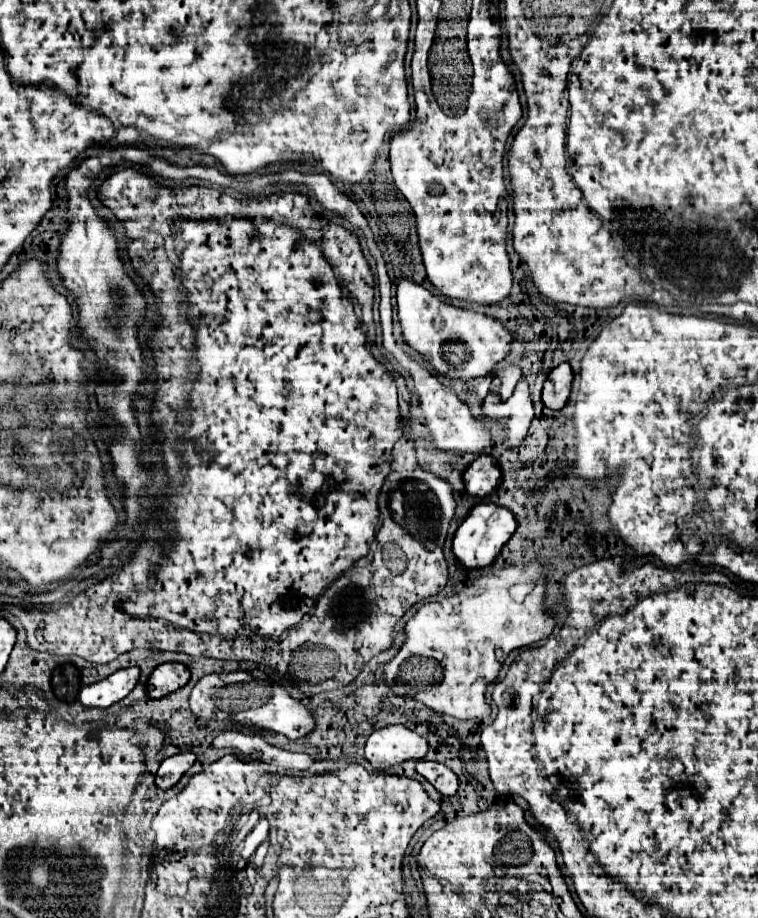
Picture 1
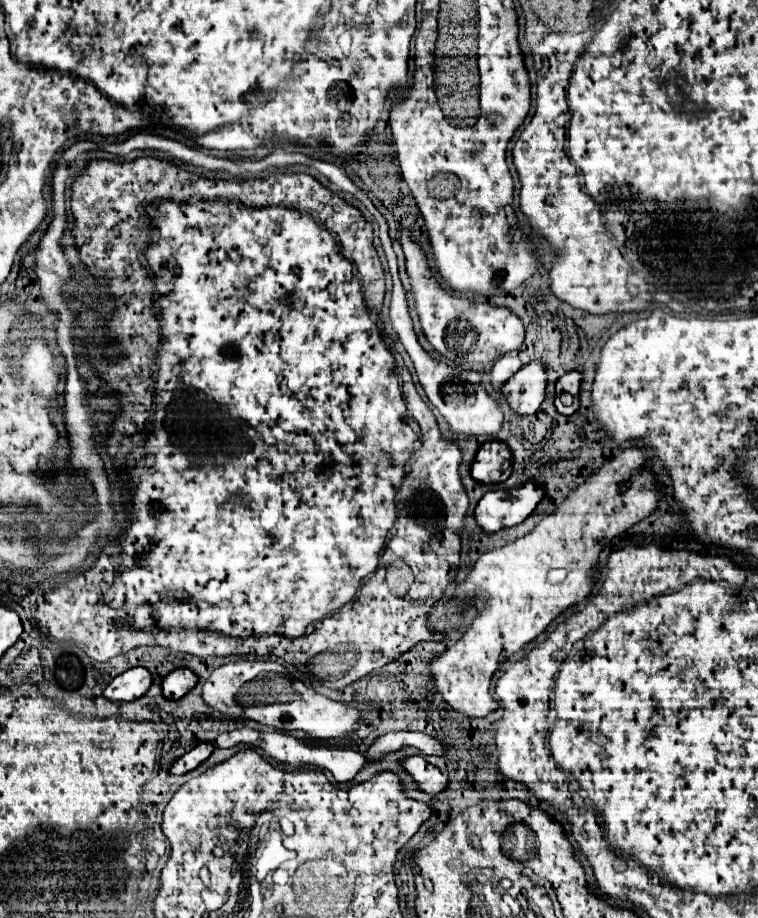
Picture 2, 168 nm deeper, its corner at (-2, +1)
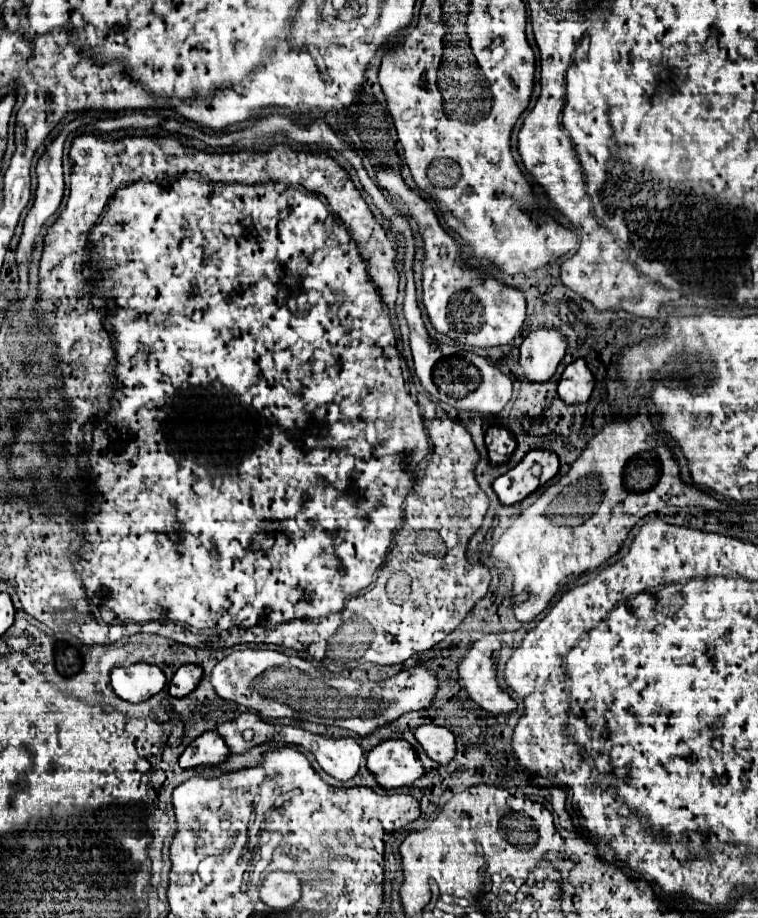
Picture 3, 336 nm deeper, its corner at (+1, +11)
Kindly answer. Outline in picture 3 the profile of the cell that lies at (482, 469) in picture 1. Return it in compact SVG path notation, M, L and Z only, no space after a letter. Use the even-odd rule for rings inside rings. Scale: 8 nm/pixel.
M489 426L485 434L485 445L489 449L489 459L493 465L507 463L515 451L515 437L503 426Z

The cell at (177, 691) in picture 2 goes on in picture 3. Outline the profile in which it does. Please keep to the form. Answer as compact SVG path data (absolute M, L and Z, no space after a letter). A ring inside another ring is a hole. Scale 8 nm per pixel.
M183 665L177 669L173 681L169 683L169 693L171 697L185 697L189 695L201 681L203 669L199 665Z

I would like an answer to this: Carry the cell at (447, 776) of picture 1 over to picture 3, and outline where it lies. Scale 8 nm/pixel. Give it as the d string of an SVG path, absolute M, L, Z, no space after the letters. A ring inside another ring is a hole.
M403 739L385 741L369 751L367 769L375 775L377 785L383 789L405 787L425 773L417 753Z

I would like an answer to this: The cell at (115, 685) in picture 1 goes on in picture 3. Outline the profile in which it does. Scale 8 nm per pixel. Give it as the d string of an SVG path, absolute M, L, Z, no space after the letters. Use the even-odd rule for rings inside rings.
M137 663L125 669L113 669L111 685L121 699L129 703L141 703L159 693L167 685L167 681L161 669L157 669L155 665Z

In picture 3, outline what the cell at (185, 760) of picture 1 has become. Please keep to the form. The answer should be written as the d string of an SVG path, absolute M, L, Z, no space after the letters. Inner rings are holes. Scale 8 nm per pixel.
M207 731L197 737L179 757L179 765L183 769L195 767L217 767L231 755L225 739L217 731Z

